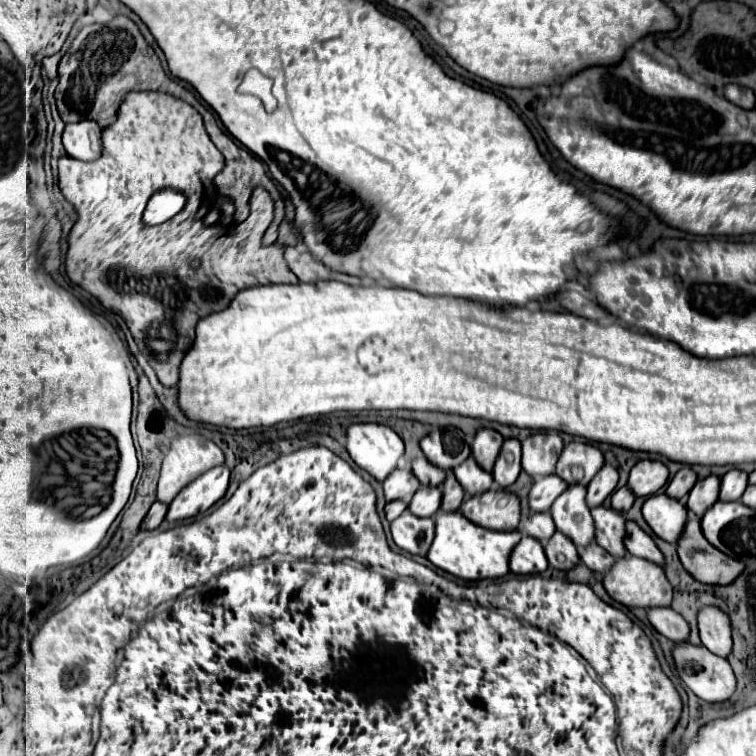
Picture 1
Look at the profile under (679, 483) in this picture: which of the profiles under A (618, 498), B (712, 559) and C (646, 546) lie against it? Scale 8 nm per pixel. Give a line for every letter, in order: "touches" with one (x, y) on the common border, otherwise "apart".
A: apart
B: apart
C: apart

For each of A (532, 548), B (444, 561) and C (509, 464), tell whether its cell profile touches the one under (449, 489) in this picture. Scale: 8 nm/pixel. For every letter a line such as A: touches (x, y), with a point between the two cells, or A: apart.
A: apart
B: touches (449, 512)
C: apart

